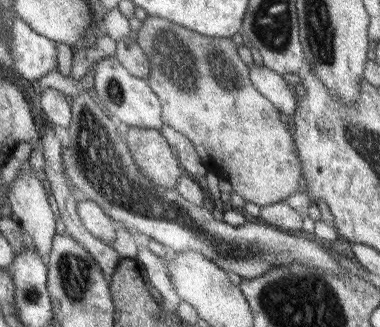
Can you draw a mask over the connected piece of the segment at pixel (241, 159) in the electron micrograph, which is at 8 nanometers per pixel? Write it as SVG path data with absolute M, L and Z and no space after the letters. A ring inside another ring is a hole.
M148 16L137 33L138 45L150 60L147 82L160 98L164 124L192 142L209 171L232 184L233 191L246 202L259 207L283 202L298 192L302 163L289 126L281 121L277 107L253 86L250 69L239 57L231 38L205 36L157 16Z

